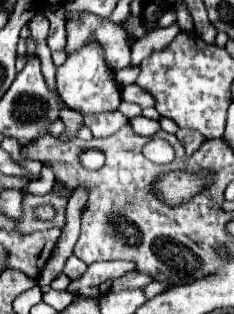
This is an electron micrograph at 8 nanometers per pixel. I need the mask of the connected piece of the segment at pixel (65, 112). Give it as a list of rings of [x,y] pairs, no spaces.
[[[62,106],[60,119],[66,125],[66,133],[59,137],[59,139],[62,139],[62,141],[68,141],[68,139],[76,137],[78,129],[84,124],[82,115],[78,112],[68,109],[66,106]]]

